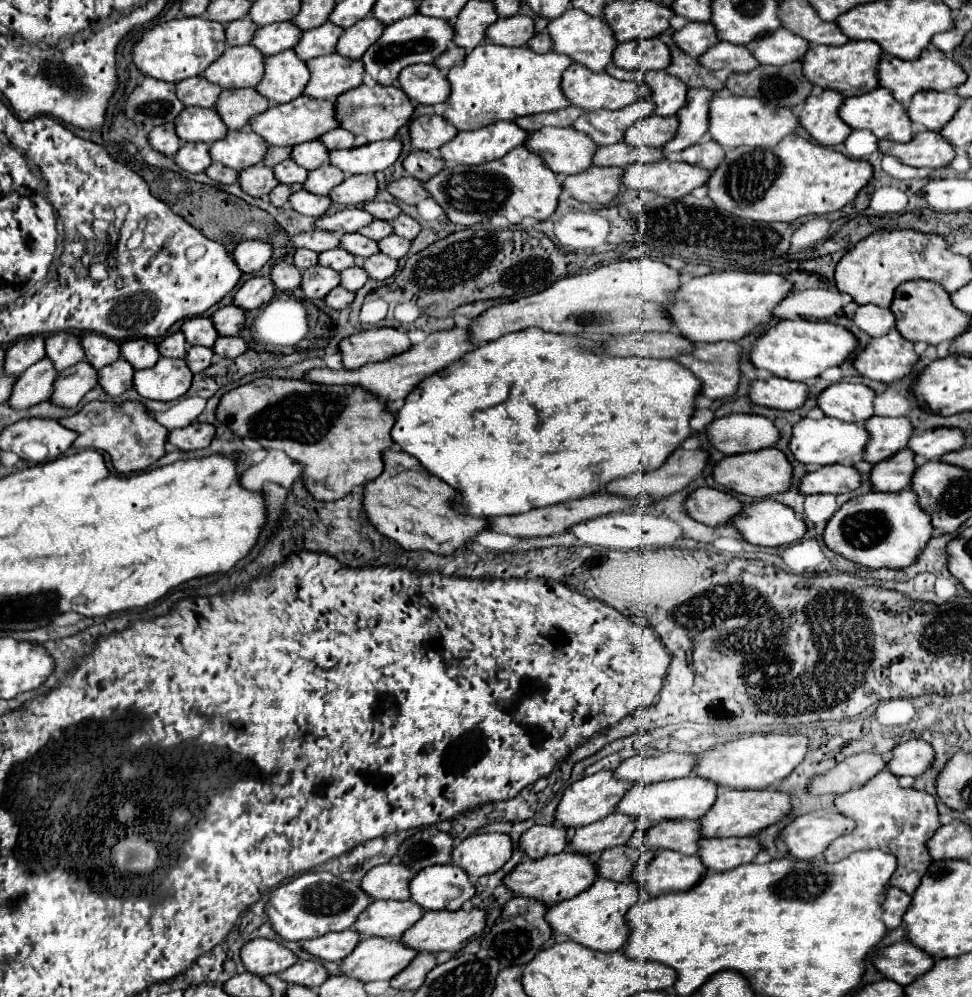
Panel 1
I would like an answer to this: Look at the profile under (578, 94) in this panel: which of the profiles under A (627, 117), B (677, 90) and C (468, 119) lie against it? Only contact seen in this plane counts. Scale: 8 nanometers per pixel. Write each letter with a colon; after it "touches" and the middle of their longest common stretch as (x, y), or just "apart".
A: touches (618, 108)
B: touches (628, 80)
C: touches (559, 85)

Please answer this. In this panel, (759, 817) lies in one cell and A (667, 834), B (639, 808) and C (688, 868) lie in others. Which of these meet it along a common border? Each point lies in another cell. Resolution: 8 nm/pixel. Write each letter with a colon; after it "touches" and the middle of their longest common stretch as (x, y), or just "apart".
A: touches (698, 830)
B: touches (711, 805)
C: apart

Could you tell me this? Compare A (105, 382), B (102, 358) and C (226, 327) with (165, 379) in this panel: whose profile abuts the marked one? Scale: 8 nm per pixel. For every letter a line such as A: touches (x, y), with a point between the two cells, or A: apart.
A: touches (132, 378)
B: apart
C: apart

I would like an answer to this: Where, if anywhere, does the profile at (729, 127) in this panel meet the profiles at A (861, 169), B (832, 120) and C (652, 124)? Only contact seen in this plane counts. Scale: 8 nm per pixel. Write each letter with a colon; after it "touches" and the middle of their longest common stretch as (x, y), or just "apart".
A: touches (760, 146)
B: touches (797, 117)
C: apart

